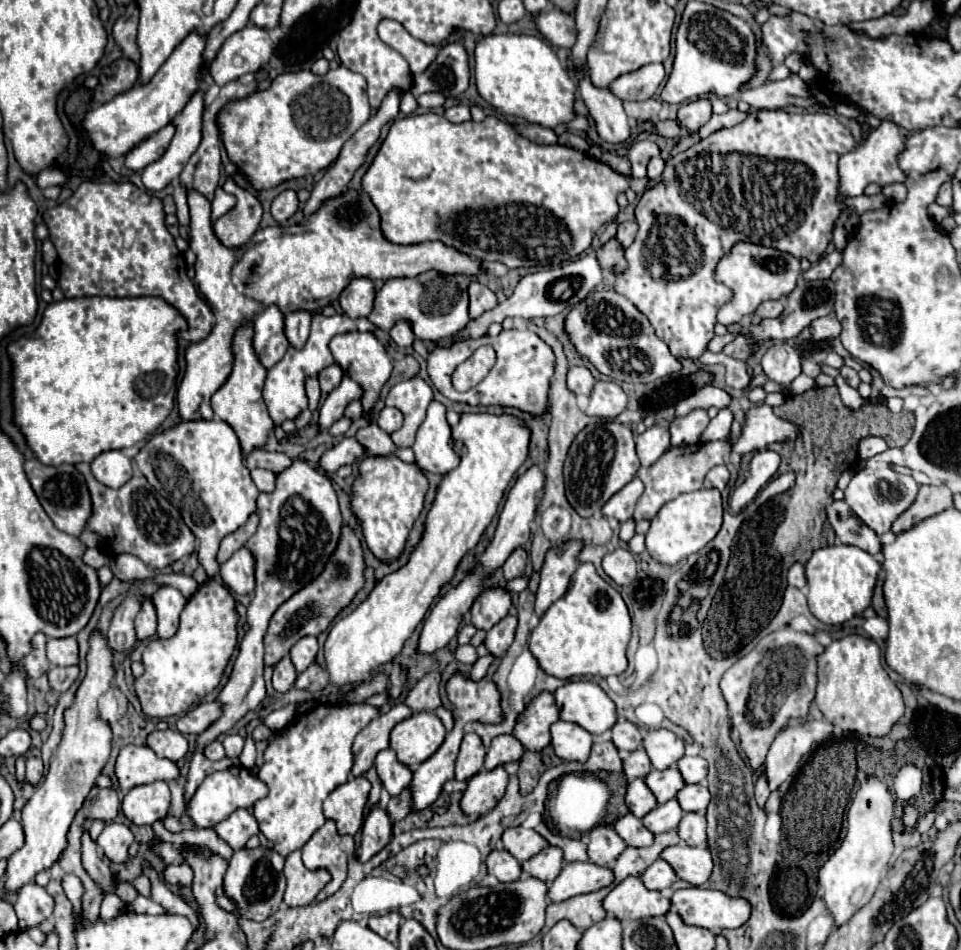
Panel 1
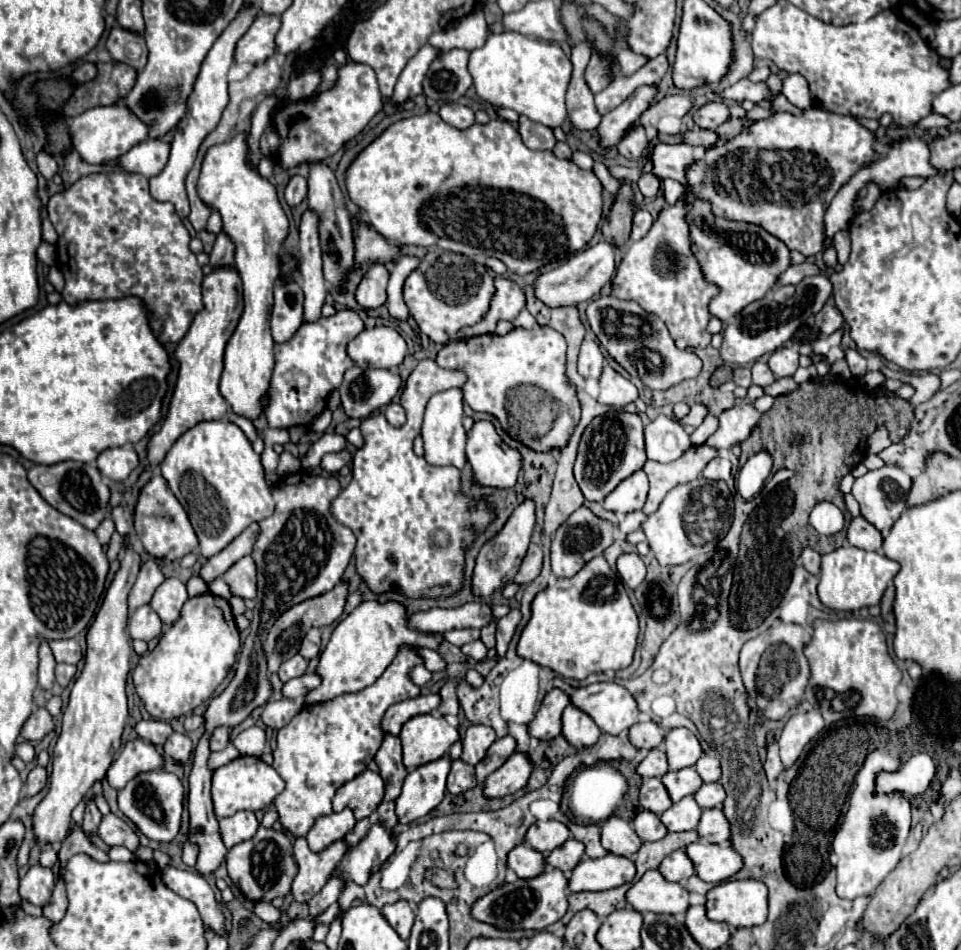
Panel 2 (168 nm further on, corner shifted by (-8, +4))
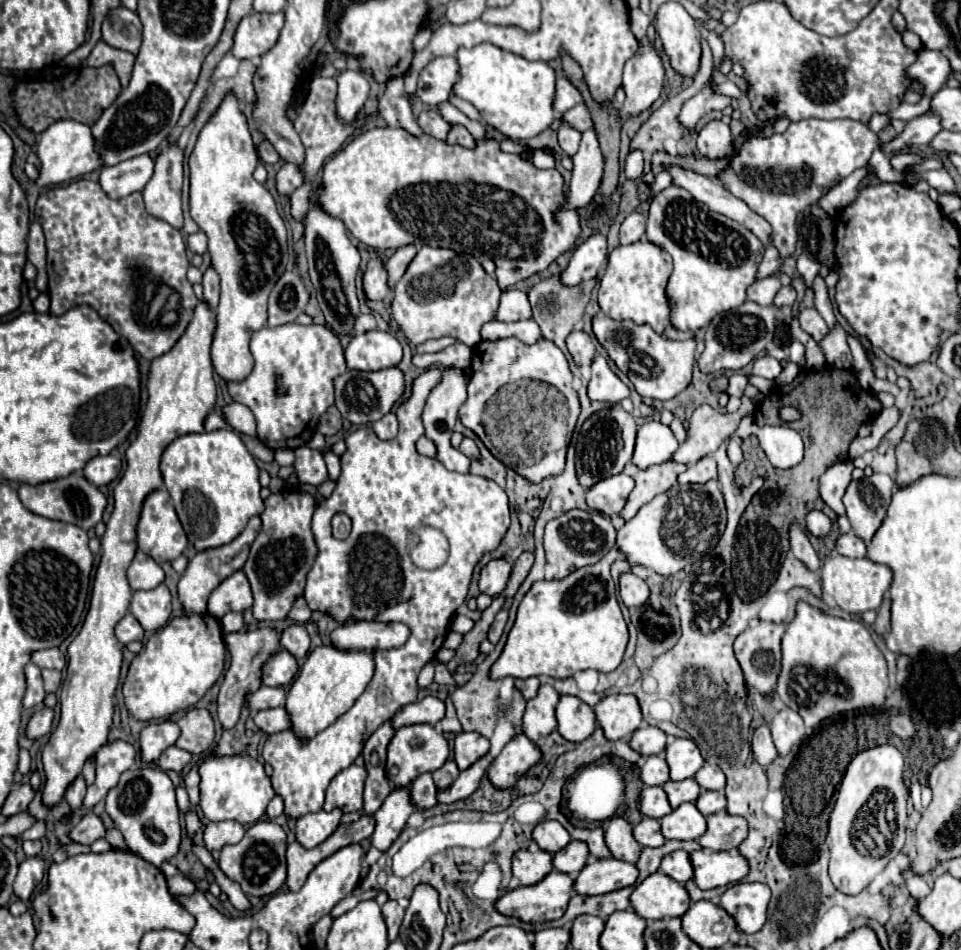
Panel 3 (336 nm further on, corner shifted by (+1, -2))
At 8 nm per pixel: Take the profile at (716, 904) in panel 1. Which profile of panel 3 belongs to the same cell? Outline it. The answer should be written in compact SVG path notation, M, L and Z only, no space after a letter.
M736 883L720 899L720 907L736 919L744 933L756 933L764 927L768 903L770 887L764 883Z

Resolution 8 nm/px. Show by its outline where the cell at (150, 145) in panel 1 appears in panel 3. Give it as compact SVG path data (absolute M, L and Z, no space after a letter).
M138 155L134 159L128 159L124 163L118 163L116 167L104 167L100 171L100 187L110 199L126 197L134 191L142 191L152 177L154 161L150 155Z

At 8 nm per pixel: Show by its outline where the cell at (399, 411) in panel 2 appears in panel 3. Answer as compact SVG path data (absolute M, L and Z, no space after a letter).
M388 413L380 421L376 421L372 429L380 439L394 439L398 435L398 419L394 413Z

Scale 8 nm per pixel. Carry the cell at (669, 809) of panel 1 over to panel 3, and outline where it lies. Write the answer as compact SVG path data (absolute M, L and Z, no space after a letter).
M682 803L670 815L660 819L666 839L700 839L706 833L706 817L694 803Z

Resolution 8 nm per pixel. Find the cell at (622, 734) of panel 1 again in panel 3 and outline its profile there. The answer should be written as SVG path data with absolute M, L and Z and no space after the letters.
M642 725L630 737L630 747L638 751L642 757L660 755L666 749L666 733L652 725Z

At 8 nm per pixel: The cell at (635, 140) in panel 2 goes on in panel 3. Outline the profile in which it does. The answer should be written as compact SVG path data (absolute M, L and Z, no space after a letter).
M640 151L628 153L628 159L626 159L626 167L624 169L626 169L624 173L626 173L628 179L632 179L632 181L640 179L644 175L644 157L642 157L642 153Z

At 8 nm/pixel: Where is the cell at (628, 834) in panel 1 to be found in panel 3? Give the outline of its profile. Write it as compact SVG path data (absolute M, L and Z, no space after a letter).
M644 817L636 827L634 827L634 837L640 845L644 847L660 847L664 845L664 837L660 833L660 821Z

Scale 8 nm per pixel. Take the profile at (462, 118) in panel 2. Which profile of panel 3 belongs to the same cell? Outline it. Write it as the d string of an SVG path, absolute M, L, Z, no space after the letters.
M452 125L450 133L448 133L448 139L446 139L450 145L462 145L466 149L474 149L476 147L476 139L468 133L466 127L462 125Z

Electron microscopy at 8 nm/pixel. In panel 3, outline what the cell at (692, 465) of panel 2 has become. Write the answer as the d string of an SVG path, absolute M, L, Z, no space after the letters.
M668 461L668 463L652 465L646 471L640 471L632 463L628 463L624 467L624 473L630 475L636 481L636 487L632 489L632 493L630 493L624 509L620 511L620 517L624 517L626 521L632 519L642 505L646 505L648 501L652 501L656 495L666 493L676 483L678 473L684 471L684 469L686 469L686 465L670 463Z

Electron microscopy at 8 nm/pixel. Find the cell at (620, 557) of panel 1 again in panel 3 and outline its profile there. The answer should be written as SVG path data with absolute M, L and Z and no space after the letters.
M626 573L620 577L620 597L626 607L642 607L648 603L650 589L646 581L636 577L634 573Z

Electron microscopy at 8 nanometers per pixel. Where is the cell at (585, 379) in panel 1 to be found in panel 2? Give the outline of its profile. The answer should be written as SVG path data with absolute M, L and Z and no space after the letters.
M583 341L581 345L581 353L579 353L579 373L585 379L599 379L601 371L603 371L603 355L601 349L597 345L597 341Z

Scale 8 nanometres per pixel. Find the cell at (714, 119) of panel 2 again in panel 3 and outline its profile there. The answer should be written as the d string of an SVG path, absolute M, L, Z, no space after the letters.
M710 121L698 133L698 153L706 159L724 159L734 155L734 141L730 127L722 121Z

